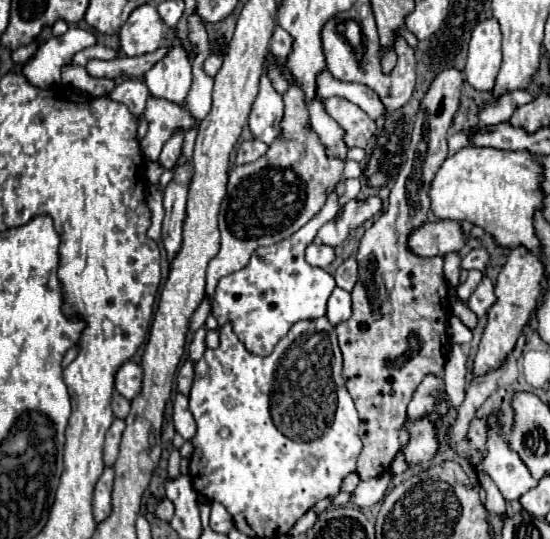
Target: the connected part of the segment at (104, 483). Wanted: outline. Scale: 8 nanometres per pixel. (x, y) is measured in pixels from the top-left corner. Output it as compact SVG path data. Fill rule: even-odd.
M105 468L101 478L97 480L93 496L95 522L103 522L103 518L107 518L107 514L111 512L111 486L113 486L113 468Z

